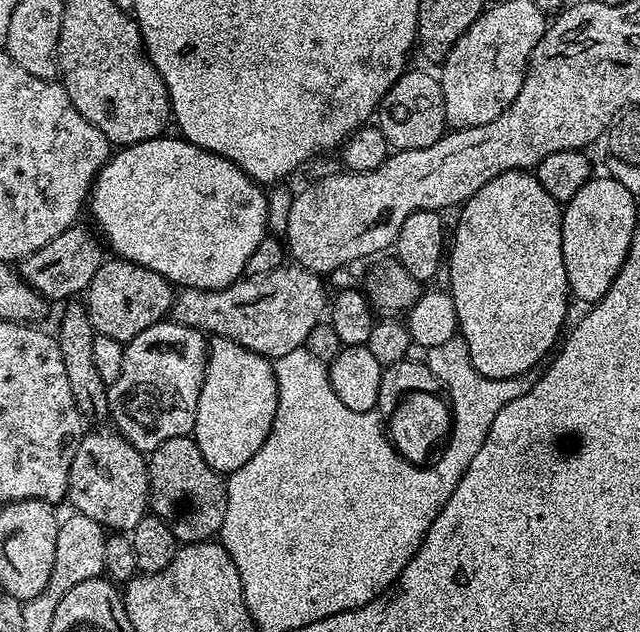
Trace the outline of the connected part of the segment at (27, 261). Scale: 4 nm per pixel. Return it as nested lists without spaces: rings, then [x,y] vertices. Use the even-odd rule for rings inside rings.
[[[81,223],[72,225],[67,231],[63,231],[63,235],[55,235],[55,239],[51,239],[51,243],[47,243],[47,247],[39,247],[39,251],[27,255],[19,263],[22,279],[36,293],[41,294],[50,302],[61,301],[60,303],[65,303],[76,298],[73,297],[76,293],[77,296],[84,294],[95,275],[95,271],[99,271],[101,262],[106,260],[107,253],[98,234],[92,228],[89,228],[90,230],[84,229],[83,225]]]

